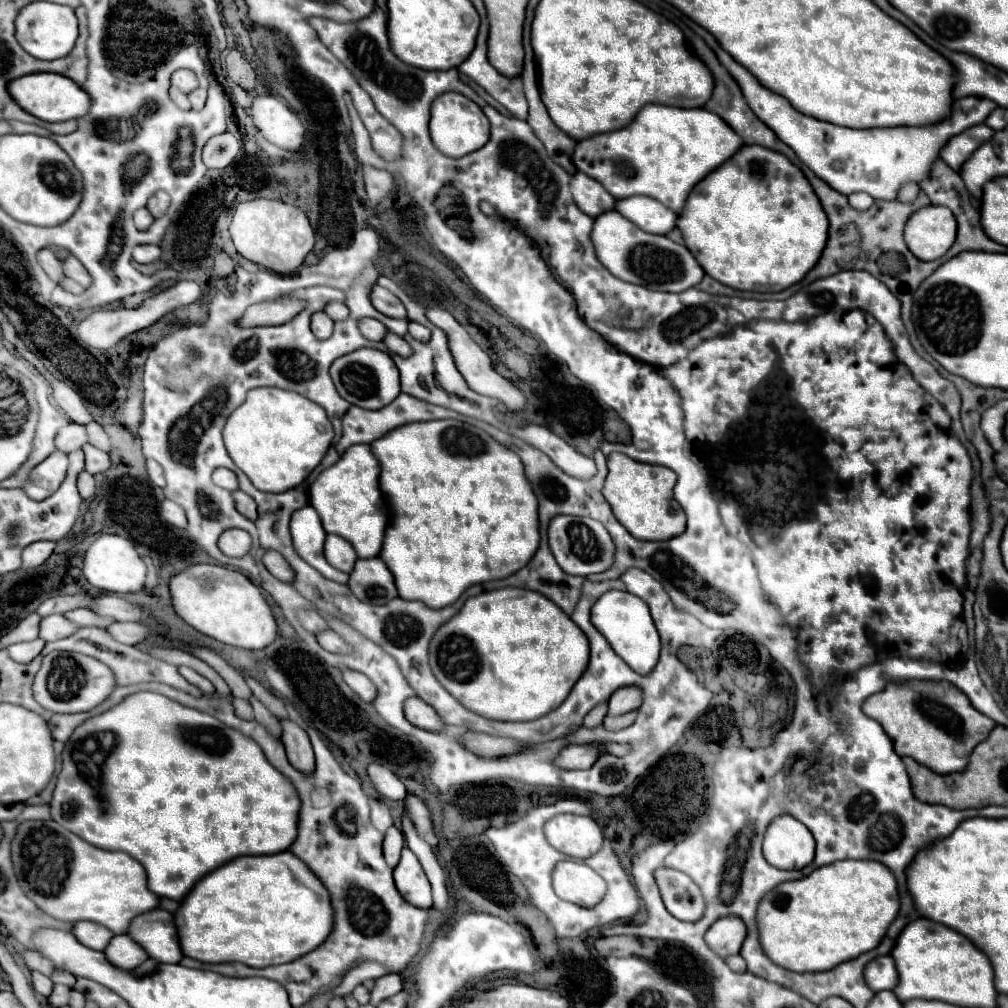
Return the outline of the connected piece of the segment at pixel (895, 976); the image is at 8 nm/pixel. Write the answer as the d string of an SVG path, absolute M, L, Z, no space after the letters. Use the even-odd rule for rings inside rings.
M879 956L871 964L867 964L867 984L871 984L871 990L893 990L899 984L899 972L895 966L895 960L891 956Z

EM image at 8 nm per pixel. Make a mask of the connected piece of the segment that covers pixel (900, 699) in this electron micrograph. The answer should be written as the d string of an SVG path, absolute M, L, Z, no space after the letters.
M891 682L885 690L865 700L863 712L879 720L887 736L893 740L895 752L899 752L899 756L917 758L921 764L927 764L933 772L943 774L963 772L969 764L969 756L975 750L975 746L981 744L997 726L995 720L975 710L971 700L949 682Z

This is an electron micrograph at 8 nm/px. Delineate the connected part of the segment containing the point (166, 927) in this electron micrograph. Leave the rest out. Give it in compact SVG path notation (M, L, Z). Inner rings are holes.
M155 908L137 916L131 922L129 936L137 940L147 950L147 954L159 962L179 964L183 958L175 918L163 908Z

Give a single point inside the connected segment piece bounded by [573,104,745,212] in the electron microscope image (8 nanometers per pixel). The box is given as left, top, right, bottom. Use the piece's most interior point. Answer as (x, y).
(665, 151)

